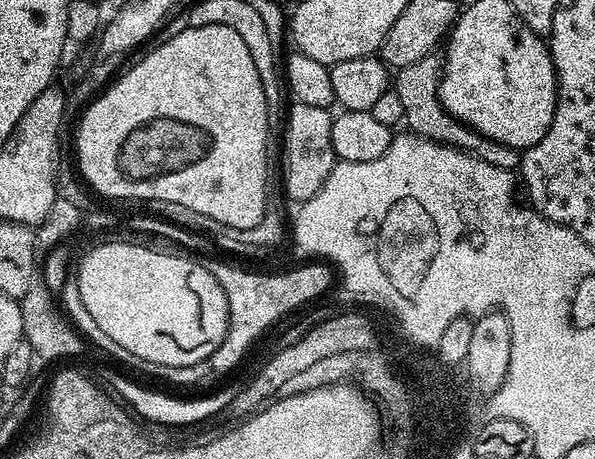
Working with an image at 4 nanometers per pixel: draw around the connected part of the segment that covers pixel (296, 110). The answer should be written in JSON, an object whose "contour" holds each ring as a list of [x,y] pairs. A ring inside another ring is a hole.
{"contour":[[[293,102],[286,111],[286,122],[283,124],[284,130],[284,191],[295,201],[303,201],[314,197],[318,189],[330,177],[330,173],[337,165],[337,157],[334,153],[334,145],[330,145],[330,129],[334,115],[329,108],[319,107],[318,105],[302,105]]]}

